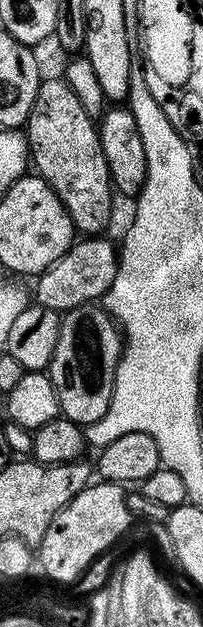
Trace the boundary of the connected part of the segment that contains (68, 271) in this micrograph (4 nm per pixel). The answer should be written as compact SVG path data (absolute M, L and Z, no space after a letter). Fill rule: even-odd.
M89 236L78 239L65 255L51 268L39 274L33 298L38 304L60 314L79 305L94 303L102 299L111 288L119 269L118 249L105 236Z

